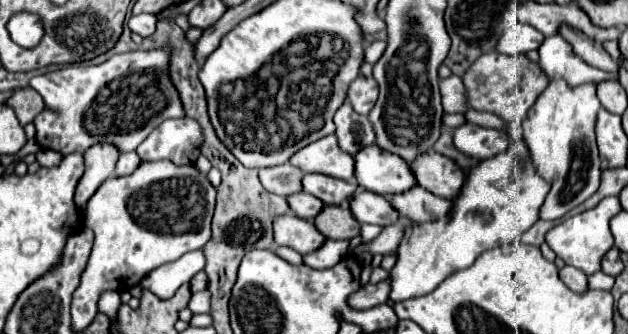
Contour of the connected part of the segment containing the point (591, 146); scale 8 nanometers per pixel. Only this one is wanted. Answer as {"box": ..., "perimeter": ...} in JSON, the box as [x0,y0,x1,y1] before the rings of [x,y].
{"box":[522,79,600,219],"perimeter":[[[552,79],[522,119],[524,139],[530,147],[532,159],[536,161],[536,169],[540,169],[540,175],[552,185],[542,205],[540,219],[560,219],[598,191],[600,155],[594,135],[598,109],[600,101],[596,97],[596,83],[572,87],[564,79]]]}

